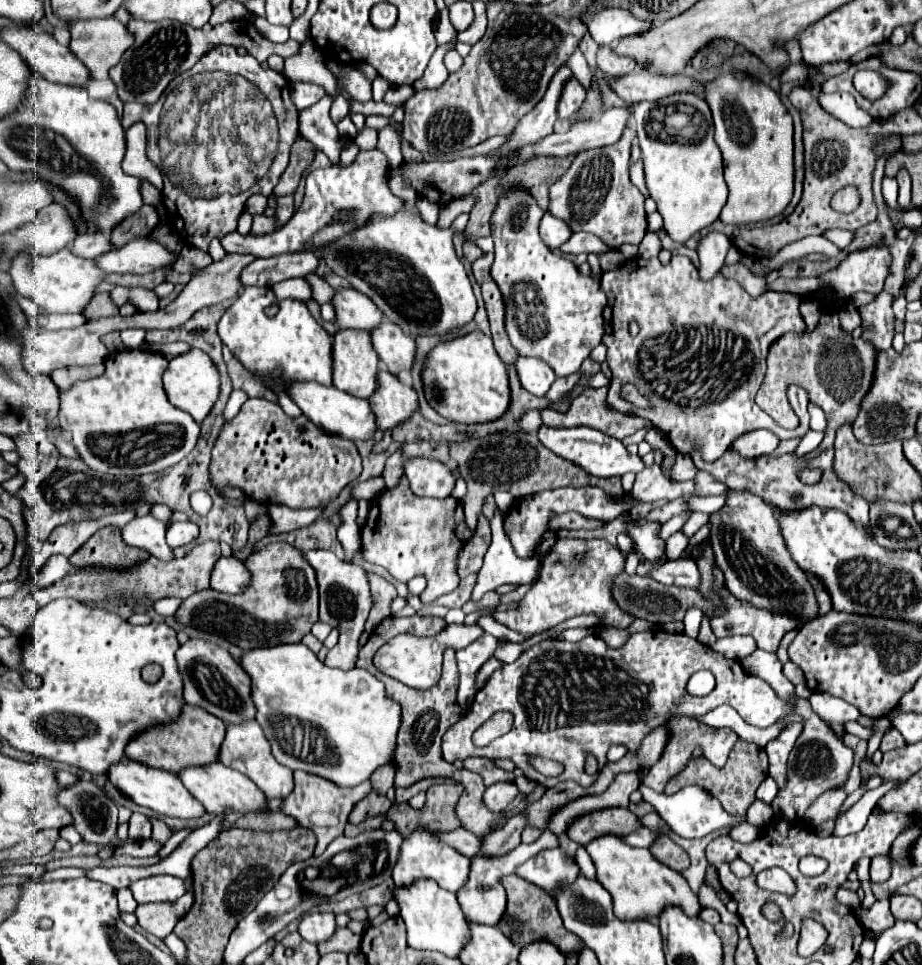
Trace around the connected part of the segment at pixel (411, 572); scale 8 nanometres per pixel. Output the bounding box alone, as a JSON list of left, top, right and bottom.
[361,476,475,604]

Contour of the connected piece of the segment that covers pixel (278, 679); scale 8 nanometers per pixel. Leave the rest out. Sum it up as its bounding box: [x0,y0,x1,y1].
[241,644,401,786]

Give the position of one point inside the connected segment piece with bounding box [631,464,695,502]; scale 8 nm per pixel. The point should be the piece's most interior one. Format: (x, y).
(650, 485)

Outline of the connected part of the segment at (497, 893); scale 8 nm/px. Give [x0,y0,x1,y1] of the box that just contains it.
[457,830,559,926]

